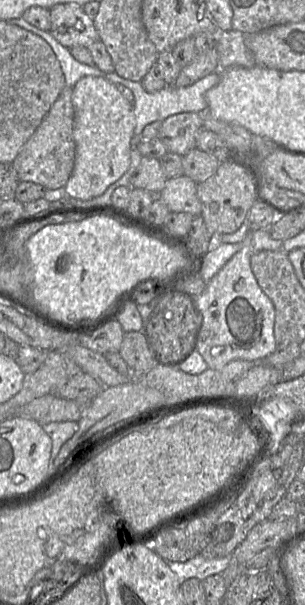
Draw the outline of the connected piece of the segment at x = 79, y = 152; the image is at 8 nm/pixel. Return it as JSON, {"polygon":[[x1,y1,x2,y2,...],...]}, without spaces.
{"polygon":[[101,76,79,79,72,89,72,103,76,152,74,168,65,189,73,198,91,199,103,194,130,167,131,139,136,125,134,106,116,84]]}

